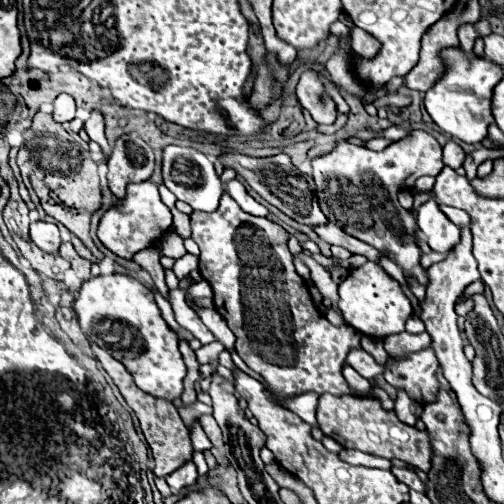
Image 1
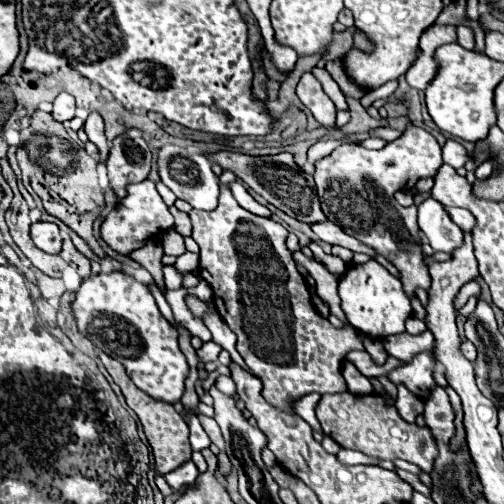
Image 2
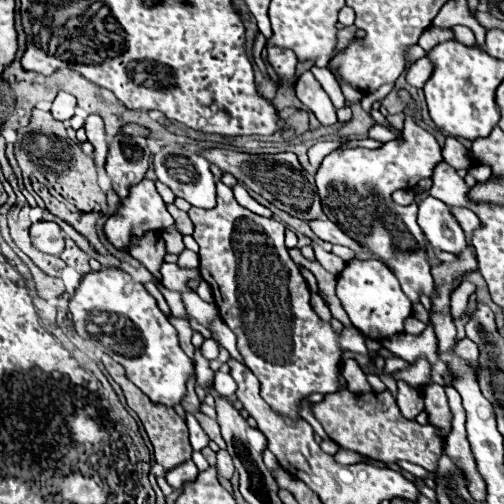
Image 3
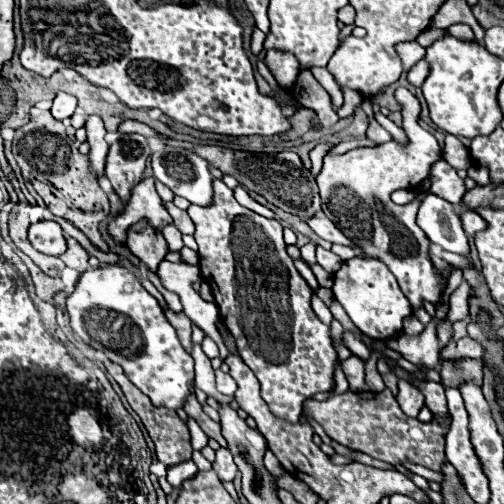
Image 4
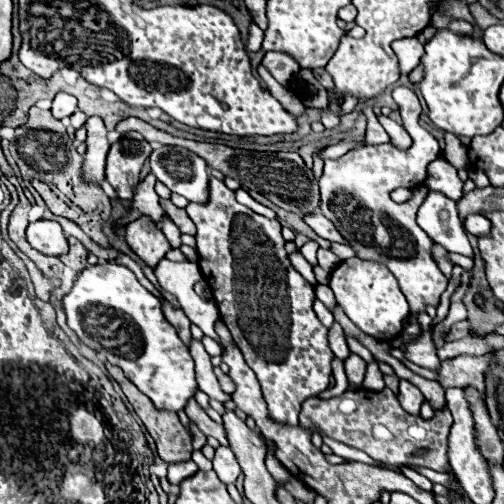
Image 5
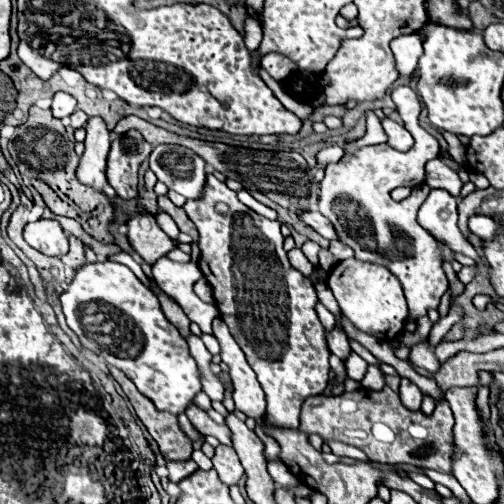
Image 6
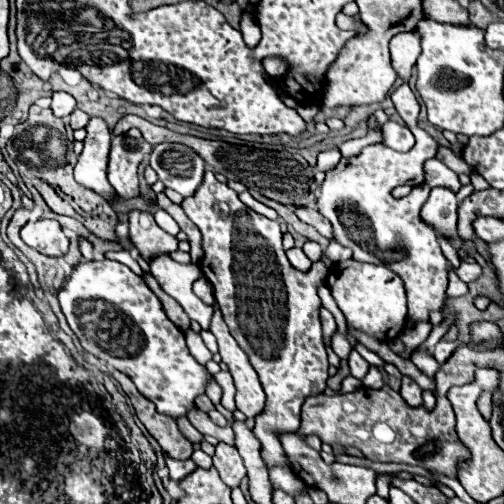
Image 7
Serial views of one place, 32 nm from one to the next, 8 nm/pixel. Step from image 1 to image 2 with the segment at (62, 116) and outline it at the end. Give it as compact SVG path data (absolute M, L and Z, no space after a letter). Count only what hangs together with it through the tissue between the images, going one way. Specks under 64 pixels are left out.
M60 92L54 100L54 110L52 110L52 116L54 120L58 122L68 122L74 118L74 96L66 94L66 92Z

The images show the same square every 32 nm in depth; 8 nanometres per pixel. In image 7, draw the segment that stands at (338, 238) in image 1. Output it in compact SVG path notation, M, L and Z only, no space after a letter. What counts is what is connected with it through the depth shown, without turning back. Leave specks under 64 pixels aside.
M296 208L294 212L296 212L296 216L298 216L302 222L314 226L324 238L332 240L332 226L328 224L328 220L324 220L324 216L320 216L318 210L314 210L314 208Z

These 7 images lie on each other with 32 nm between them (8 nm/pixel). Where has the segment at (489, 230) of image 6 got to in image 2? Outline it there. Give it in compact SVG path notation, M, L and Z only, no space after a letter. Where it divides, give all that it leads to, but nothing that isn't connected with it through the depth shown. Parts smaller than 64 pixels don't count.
M446 208L446 212L448 212L448 216L452 216L452 222L454 224L458 224L462 230L472 230L472 226L474 226L474 218L472 218L472 214L468 212L468 210L462 210L462 208Z

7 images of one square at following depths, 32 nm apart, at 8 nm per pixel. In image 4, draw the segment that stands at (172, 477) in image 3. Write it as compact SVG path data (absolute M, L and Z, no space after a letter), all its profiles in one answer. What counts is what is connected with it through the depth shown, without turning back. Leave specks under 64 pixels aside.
M186 460L182 464L176 464L172 468L168 468L168 482L174 486L174 488L180 488L184 480L190 480L194 478L198 472L196 464L192 460Z

